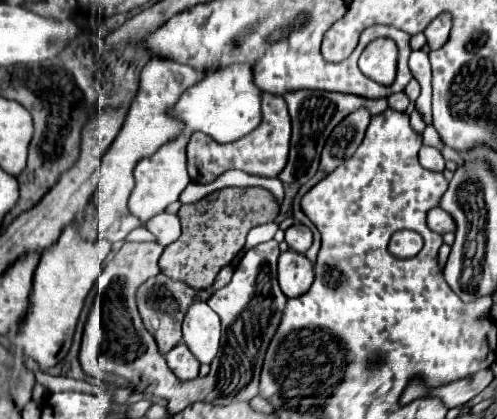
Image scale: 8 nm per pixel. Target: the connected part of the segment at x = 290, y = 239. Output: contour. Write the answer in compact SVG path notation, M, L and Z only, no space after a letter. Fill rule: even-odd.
M295 222L293 226L289 226L285 230L285 242L289 244L291 250L303 254L309 250L309 244L313 242L313 236L311 236L311 230L299 222Z

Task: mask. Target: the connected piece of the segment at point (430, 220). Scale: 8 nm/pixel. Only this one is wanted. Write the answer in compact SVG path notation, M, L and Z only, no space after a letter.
M433 208L427 216L427 224L433 232L437 234L447 234L447 232L455 232L457 230L457 224L455 220L451 218L451 214L447 214L443 208Z

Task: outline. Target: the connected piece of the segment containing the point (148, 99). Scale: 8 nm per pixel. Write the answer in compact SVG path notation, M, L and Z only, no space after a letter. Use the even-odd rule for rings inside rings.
M153 56L145 68L141 70L141 80L139 80L139 92L135 96L135 100L131 102L131 108L125 116L125 122L117 134L117 138L113 140L113 144L109 146L109 150L105 152L103 160L101 160L101 178L99 178L99 188L95 190L93 204L99 208L107 206L111 200L111 192L131 192L133 190L133 168L137 164L137 160L151 156L161 144L165 144L165 140L171 140L173 136L177 136L181 132L181 124L173 118L167 116L167 110L173 108L173 104L179 100L181 92L185 92L185 88L193 86L197 80L201 80L203 76L197 76L197 72L193 72L193 68L173 62L169 58L159 58Z

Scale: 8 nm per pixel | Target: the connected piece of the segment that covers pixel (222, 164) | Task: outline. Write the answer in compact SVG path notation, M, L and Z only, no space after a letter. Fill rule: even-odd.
M269 92L261 94L261 124L249 132L247 136L239 138L237 142L219 144L207 134L193 134L187 144L187 158L191 168L195 170L193 180L197 184L211 184L215 182L223 172L237 168L253 176L265 176L265 178L277 178L281 168L285 168L285 160L289 154L289 140L291 140L291 118L287 112L287 104L283 96L275 96Z

